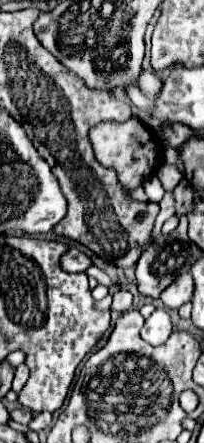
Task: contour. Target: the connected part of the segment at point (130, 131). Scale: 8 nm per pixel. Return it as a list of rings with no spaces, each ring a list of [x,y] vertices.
[[[130,117],[124,123],[116,123],[116,121],[100,123],[96,129],[90,131],[90,141],[94,147],[96,159],[102,165],[118,171],[118,179],[126,187],[128,193],[132,193],[134,187],[142,185],[152,175],[152,171],[158,167],[160,157],[162,157],[158,141],[152,137],[152,133],[146,133],[146,139],[138,141],[138,119],[134,117]]]

